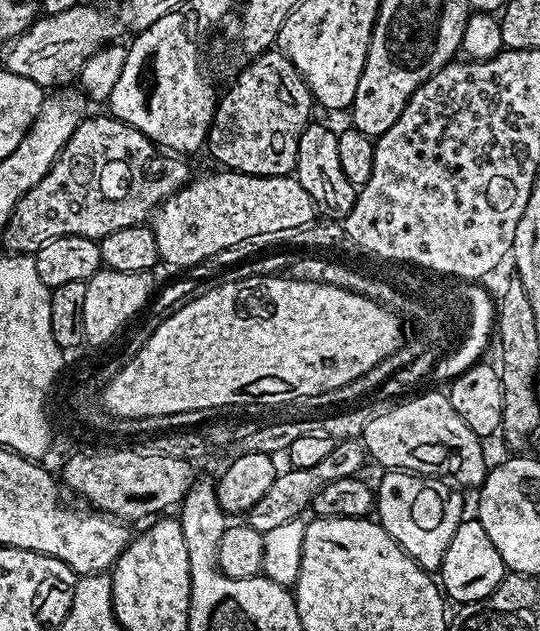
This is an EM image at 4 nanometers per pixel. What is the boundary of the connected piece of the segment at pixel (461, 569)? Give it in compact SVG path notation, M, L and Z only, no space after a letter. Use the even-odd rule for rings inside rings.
M479 518L461 519L458 529L454 529L454 537L450 537L450 549L446 549L446 557L438 572L443 594L451 602L453 599L456 605L477 603L479 599L494 593L494 589L503 581L505 574L506 568L502 557L498 549L494 549L494 541L490 541L486 529L482 529Z

